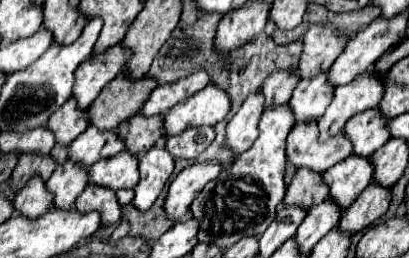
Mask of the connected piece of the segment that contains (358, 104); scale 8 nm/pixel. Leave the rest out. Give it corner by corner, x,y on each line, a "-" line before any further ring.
365,73
359,79
353,79
351,83
337,87
331,105
317,123
319,139
327,141
339,135
351,117
377,107
381,95
383,95
381,77
371,73

